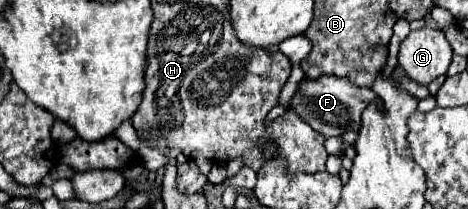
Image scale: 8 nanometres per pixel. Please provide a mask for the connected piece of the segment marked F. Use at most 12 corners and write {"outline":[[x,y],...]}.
{"outline":[[304,76],[290,108],[324,138],[358,132],[376,94]]}

